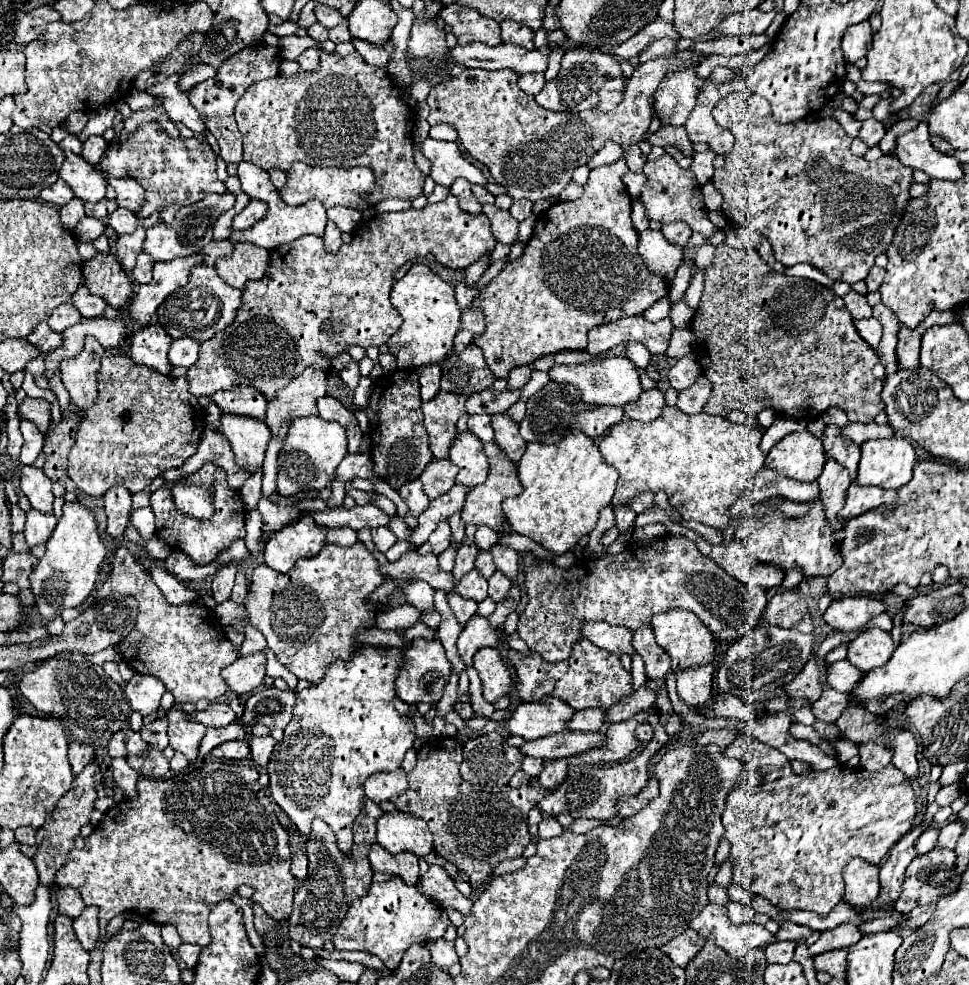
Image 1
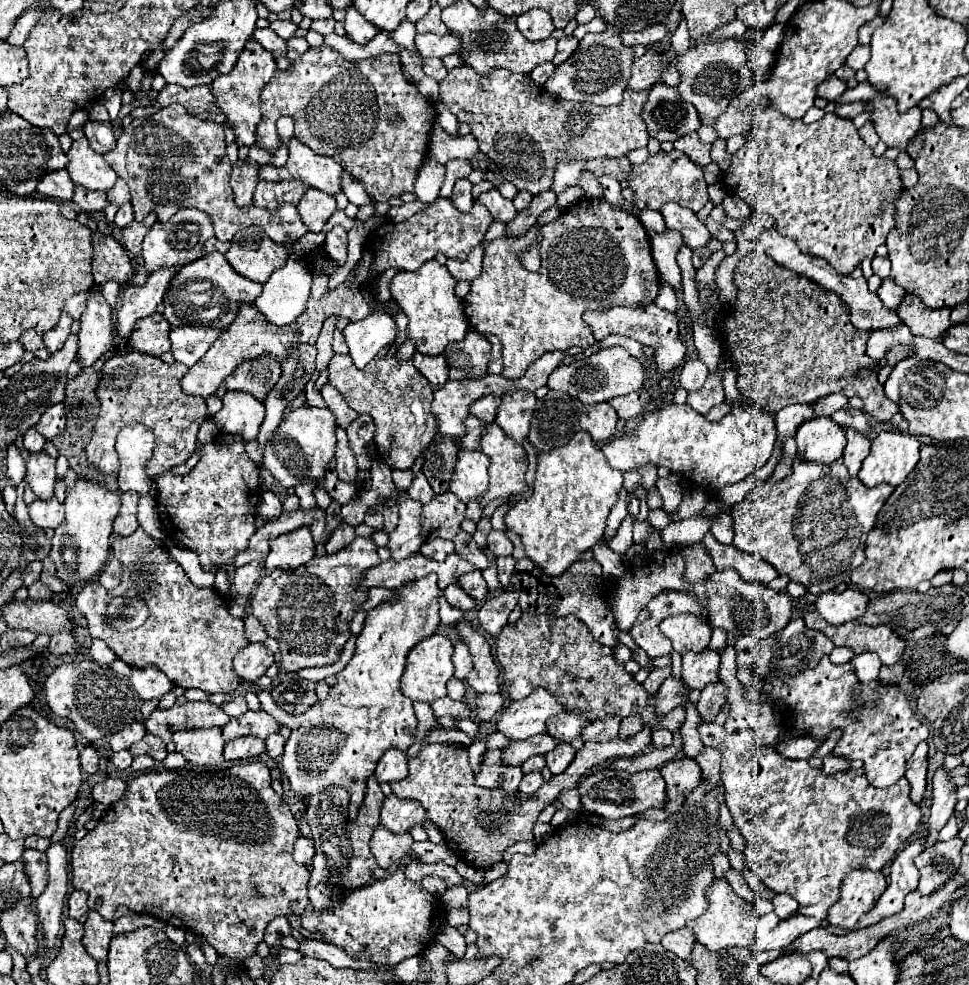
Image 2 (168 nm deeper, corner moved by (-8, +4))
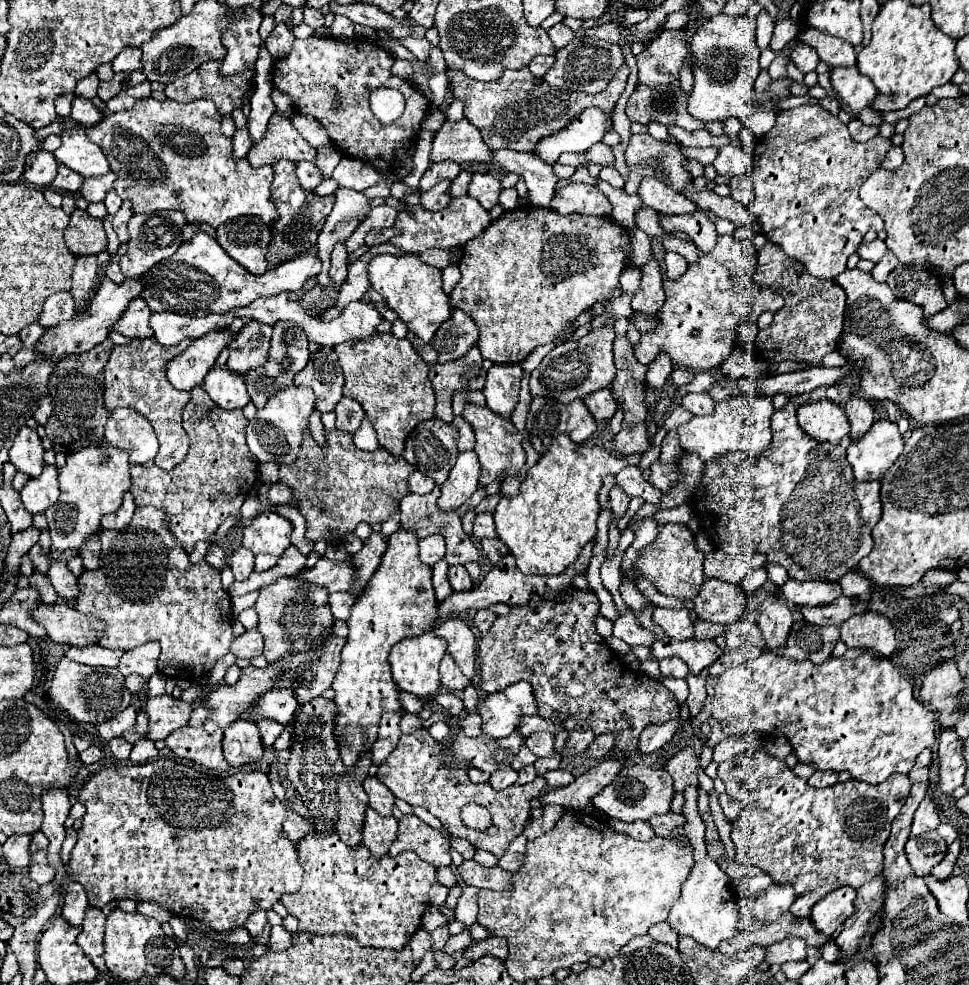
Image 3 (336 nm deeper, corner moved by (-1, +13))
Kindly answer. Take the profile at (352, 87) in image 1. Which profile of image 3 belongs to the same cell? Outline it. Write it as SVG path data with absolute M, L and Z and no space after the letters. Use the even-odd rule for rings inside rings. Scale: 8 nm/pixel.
M333 37L295 39L291 53L275 61L273 83L277 89L289 93L289 97L295 97L297 113L311 115L325 125L329 139L341 147L345 155L369 163L377 157L393 161L401 145L415 141L421 119L429 109L429 99L425 95L417 93L407 79L391 75L393 61L391 53L367 39L357 39L357 43L337 41ZM377 87L399 89L405 97L405 113L391 125L383 125L369 109L369 95Z

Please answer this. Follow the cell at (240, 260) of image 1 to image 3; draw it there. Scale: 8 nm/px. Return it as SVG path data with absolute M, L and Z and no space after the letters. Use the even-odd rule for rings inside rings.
M235 217L217 227L219 245L247 271L261 275L267 271L265 255L271 241L269 227L261 217Z

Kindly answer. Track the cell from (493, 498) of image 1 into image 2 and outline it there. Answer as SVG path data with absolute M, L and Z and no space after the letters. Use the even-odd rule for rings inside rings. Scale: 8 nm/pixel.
M494 422L486 426L482 452L490 458L490 486L480 496L482 504L528 490L528 484L524 480L528 468L526 450L518 442L510 440Z

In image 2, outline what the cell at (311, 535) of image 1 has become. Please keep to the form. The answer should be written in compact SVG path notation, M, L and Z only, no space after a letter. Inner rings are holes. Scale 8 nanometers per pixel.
M298 528L290 534L282 534L270 540L270 554L266 558L266 570L282 568L286 572L296 570L316 556L316 546L310 528Z

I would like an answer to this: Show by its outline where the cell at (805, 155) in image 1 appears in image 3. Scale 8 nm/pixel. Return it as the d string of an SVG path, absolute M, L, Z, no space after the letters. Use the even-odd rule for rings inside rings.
M801 105L797 109L779 113L775 129L763 137L753 153L751 179L755 185L755 197L747 205L753 219L759 221L761 233L775 245L779 245L787 257L803 263L803 267L819 279L833 279L845 271L847 257L853 255L867 231L881 231L883 219L873 213L859 199L859 187L867 177L881 167L881 161L891 147L891 141L877 135L867 143L851 139L847 125L831 115L821 105Z

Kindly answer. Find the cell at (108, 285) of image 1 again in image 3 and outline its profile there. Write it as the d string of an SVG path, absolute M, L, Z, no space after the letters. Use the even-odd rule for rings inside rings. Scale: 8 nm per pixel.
M83 209L71 213L69 225L65 229L65 243L75 255L97 255L107 247L107 235L103 221L91 217Z

